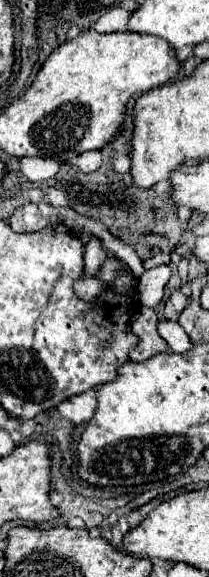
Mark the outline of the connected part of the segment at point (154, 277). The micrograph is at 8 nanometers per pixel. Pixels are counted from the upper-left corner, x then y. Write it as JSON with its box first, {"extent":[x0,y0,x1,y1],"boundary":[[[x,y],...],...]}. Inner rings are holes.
{"extent":[140,264,172,308],"boundary":[[[160,264],[152,270],[146,270],[140,278],[142,290],[140,292],[140,304],[148,308],[156,308],[164,300],[164,286],[172,276],[172,268],[168,264]]]}

